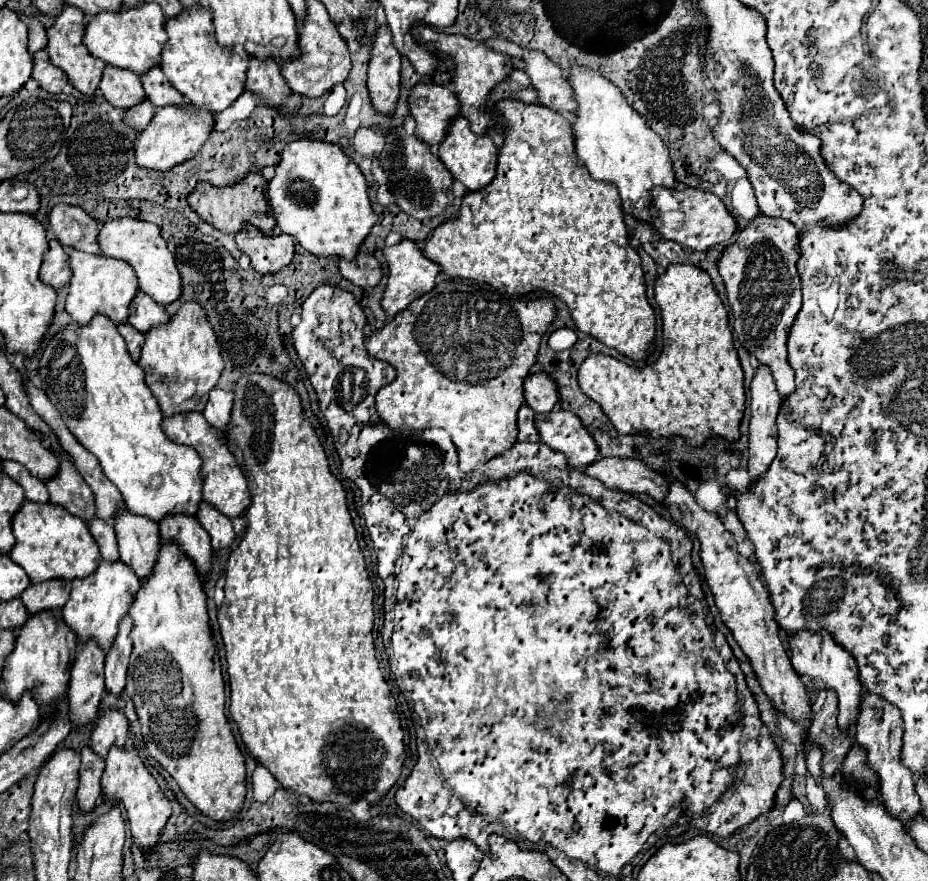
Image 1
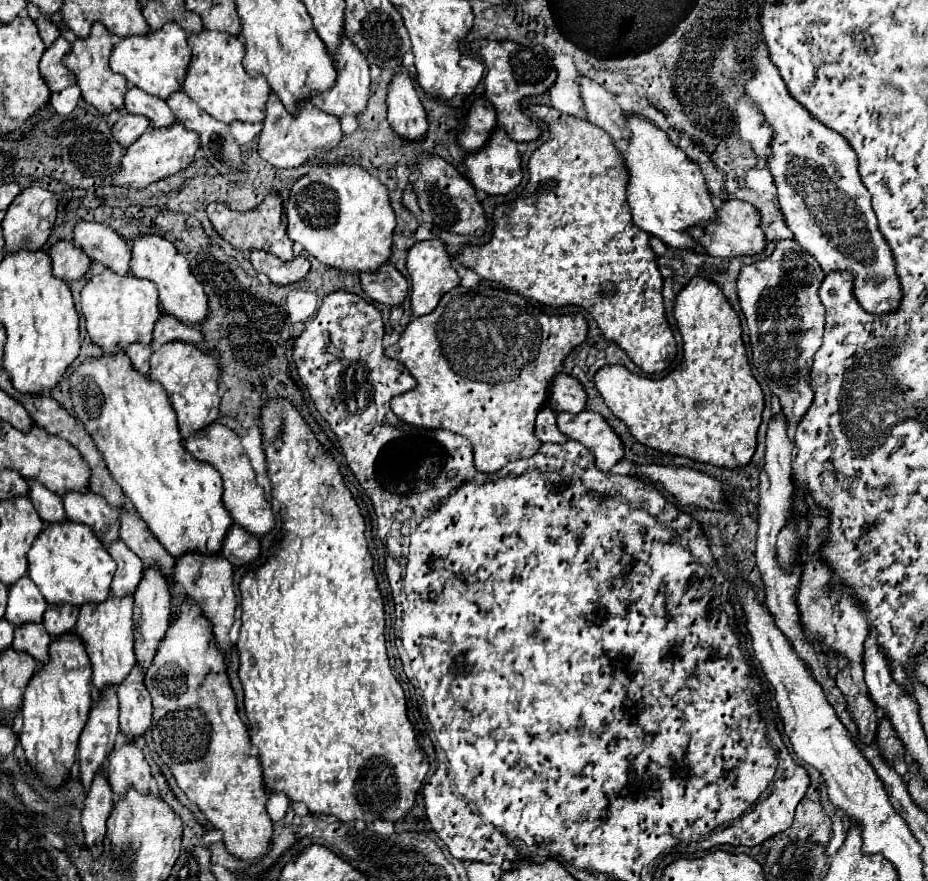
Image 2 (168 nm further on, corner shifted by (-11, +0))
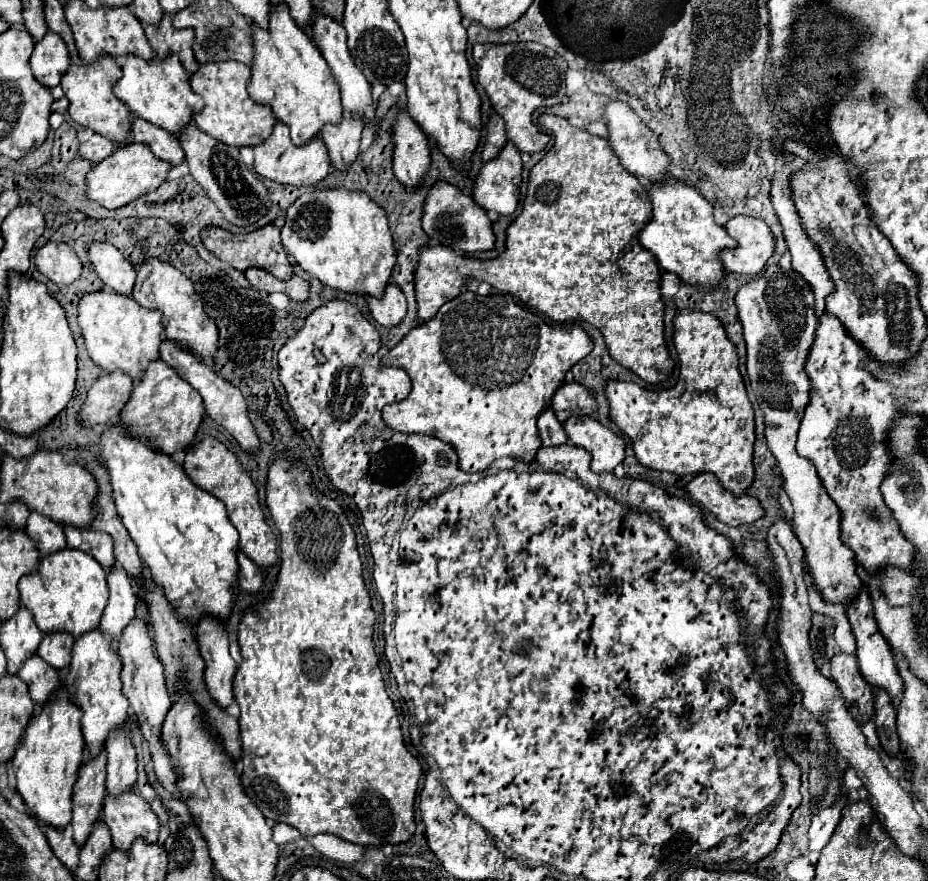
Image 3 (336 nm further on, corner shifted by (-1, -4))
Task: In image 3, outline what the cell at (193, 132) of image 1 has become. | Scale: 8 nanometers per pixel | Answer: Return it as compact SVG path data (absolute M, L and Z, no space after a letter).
M132 142L128 146L118 146L106 160L102 160L98 166L94 166L88 176L88 198L102 204L104 208L120 208L152 190L156 190L170 172L172 164L166 160L160 160L154 156L154 152L148 148L148 144Z

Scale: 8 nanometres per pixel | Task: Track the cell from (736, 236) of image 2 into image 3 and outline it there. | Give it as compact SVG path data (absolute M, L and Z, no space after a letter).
M734 216L724 228L738 242L736 248L720 252L726 272L758 274L774 252L774 236L766 222L752 216Z

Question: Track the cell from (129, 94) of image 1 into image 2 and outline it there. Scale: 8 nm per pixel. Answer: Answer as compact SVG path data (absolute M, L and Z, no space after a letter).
M128 88L126 92L126 110L130 114L140 114L146 116L150 120L150 126L154 128L168 128L170 124L174 124L174 114L168 108L168 104L160 98L148 96L146 92L142 92L140 88Z

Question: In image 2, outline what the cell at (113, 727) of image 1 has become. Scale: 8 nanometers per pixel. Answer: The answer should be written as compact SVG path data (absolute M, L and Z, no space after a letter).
M126 740L120 748L112 750L106 766L106 776L116 796L124 796L130 788L142 794L152 792L150 766L136 742Z

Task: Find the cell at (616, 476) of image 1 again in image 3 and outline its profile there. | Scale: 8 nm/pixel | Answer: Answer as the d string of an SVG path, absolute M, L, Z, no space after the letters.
M698 474L686 486L686 494L692 502L702 506L704 510L712 512L720 522L728 526L752 524L754 520L764 516L760 502L748 494L734 496L726 490L714 474Z

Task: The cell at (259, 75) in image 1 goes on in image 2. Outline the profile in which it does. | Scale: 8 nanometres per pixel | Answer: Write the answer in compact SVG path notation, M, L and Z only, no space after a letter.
M272 92L266 108L264 128L258 140L258 154L262 160L270 162L276 168L298 168L312 162L318 156L318 150L332 150L342 140L340 120L326 112L320 112L312 102L302 102L298 116L292 116L278 96Z

